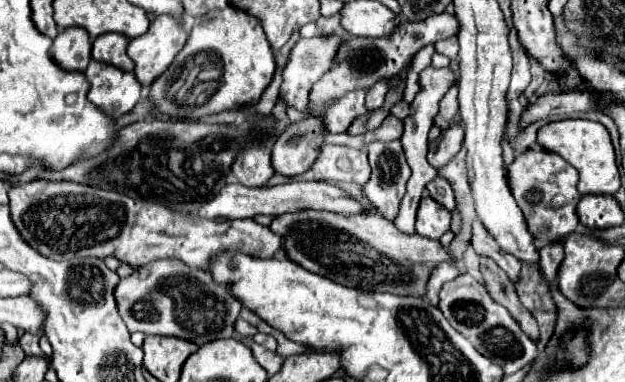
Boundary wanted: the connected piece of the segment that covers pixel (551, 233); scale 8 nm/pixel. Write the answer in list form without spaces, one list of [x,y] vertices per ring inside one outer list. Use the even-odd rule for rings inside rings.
[[[527,150],[519,154],[509,166],[509,188],[537,240],[555,242],[571,234],[579,224],[575,214],[575,206],[581,198],[577,192],[577,170],[559,154],[547,150]]]

